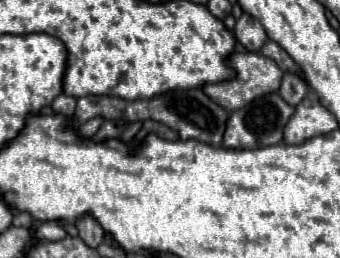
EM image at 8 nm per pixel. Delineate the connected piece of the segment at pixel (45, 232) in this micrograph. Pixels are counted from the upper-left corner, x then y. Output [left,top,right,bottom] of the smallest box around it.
[37,221,65,241]

